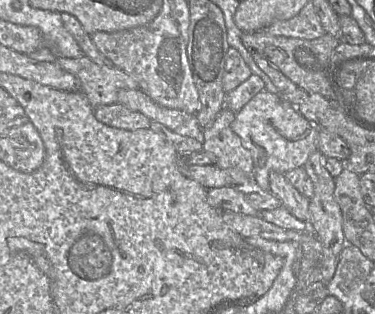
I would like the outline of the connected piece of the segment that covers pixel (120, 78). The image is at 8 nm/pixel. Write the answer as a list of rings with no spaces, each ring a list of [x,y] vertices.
[[[85,55],[79,58],[58,57],[54,62],[79,79],[79,91],[87,96],[90,104],[94,108],[117,103],[117,94],[120,89],[139,89],[139,84],[136,79],[127,72],[114,65],[107,66],[97,64]]]

